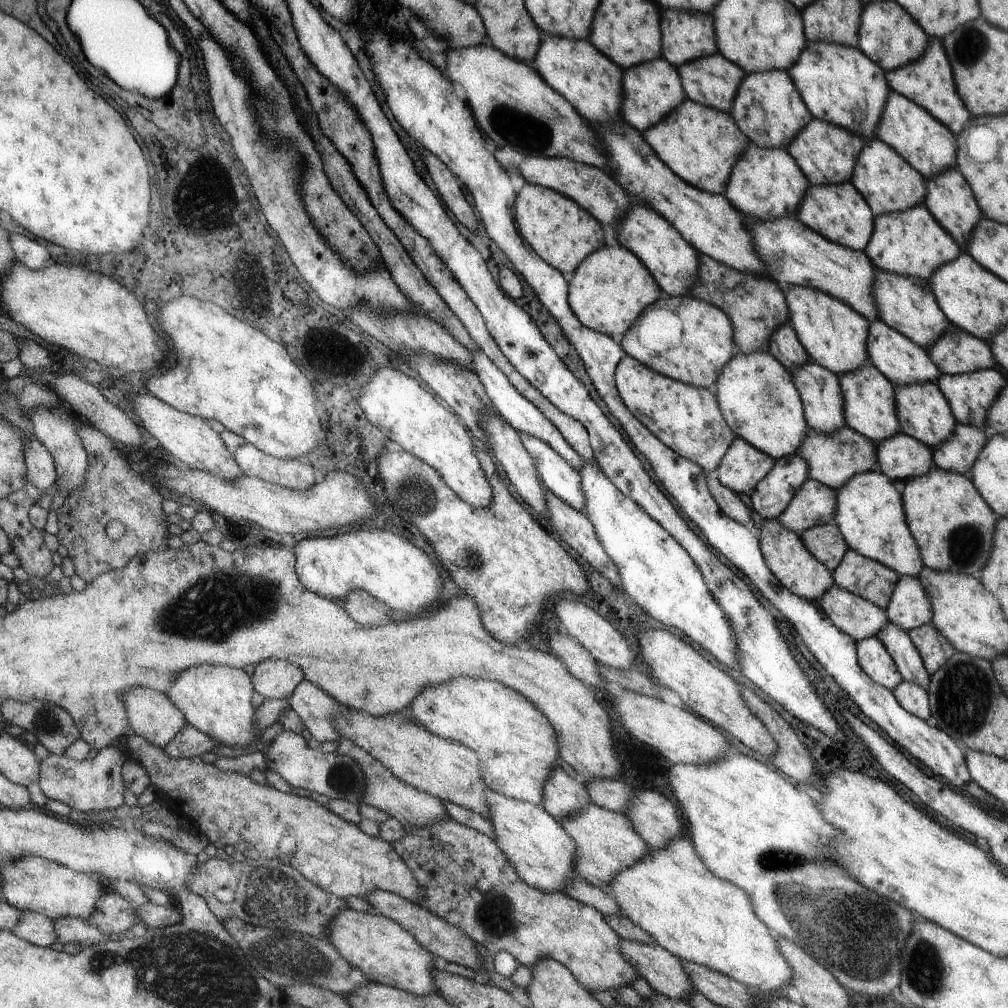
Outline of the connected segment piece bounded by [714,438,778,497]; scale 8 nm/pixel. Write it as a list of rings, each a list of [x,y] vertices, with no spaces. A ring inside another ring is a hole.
[[[736,438],[714,474],[730,490],[750,497],[777,462],[743,438]]]

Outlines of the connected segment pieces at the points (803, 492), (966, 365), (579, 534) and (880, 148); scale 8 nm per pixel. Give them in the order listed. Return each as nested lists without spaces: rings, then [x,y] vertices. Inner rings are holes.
[[[808,478],[788,508],[776,519],[789,529],[801,533],[810,527],[834,522],[836,512],[836,490]]]
[[[956,325],[948,326],[928,354],[944,375],[970,374],[994,368],[997,363],[987,341]]]
[[[542,480],[541,485],[547,494],[549,516],[546,518],[550,524],[584,560],[594,566],[614,586],[624,590],[617,566],[605,553],[602,541],[598,538],[590,519],[547,490],[547,486],[543,484]]]
[[[879,138],[865,144],[853,171],[852,184],[867,199],[875,216],[907,211],[925,204],[928,191],[926,178],[914,166],[908,164],[900,153]]]

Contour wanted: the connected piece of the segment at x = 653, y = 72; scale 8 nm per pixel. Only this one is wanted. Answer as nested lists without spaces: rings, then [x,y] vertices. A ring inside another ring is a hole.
[[[665,58],[624,69],[624,100],[621,114],[628,125],[639,129],[641,133],[654,127],[686,100],[688,98],[678,68]]]

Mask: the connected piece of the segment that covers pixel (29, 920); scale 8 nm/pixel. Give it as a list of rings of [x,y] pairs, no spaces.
[[[24,911],[19,925],[13,930],[20,938],[34,944],[49,947],[59,942],[55,919],[36,911]]]

